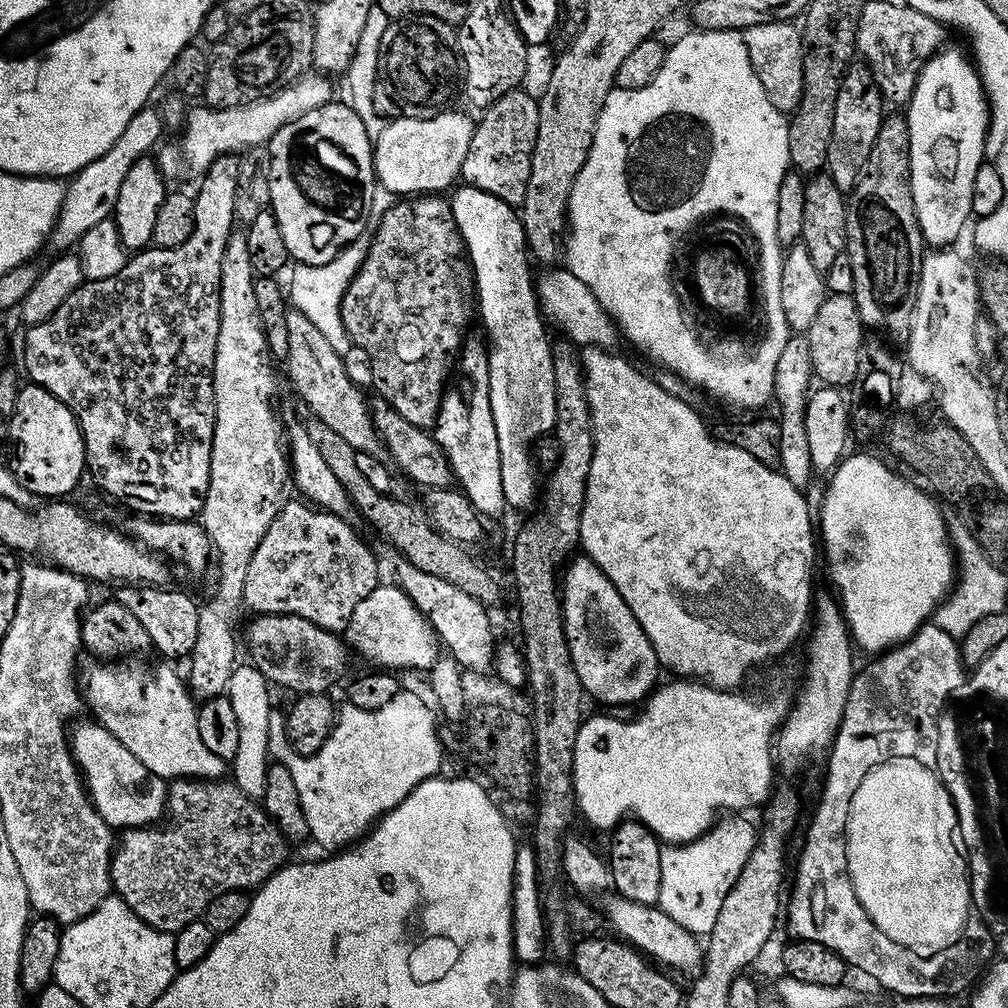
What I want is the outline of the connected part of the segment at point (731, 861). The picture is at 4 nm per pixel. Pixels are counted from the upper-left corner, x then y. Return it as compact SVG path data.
M744 818L717 819L712 827L697 840L690 840L687 844L668 846L661 851L662 890L658 907L666 914L670 914L670 918L674 918L678 926L697 934L707 934L712 931L714 922L718 918L718 910L722 910L722 902L726 894L730 894L730 886L734 886L738 874L742 874L742 868L746 866L746 860L750 858L758 839L757 825L740 819Z

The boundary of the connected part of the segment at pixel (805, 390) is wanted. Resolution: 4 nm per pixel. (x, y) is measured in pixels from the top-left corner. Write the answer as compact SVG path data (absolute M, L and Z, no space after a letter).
M794 334L787 340L786 347L782 350L781 357L778 358L778 365L775 366L773 399L781 407L780 430L776 432L779 448L779 467L787 481L801 490L807 489L806 486L810 476L814 474L805 428L805 406L810 394L810 382L812 383L813 378L814 373L812 371L812 359L810 358L807 335Z

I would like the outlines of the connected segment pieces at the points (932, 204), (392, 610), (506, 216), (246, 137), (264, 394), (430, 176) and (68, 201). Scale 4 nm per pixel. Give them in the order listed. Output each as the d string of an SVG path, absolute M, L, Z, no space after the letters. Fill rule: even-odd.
M948 48L931 60L932 57L921 67L912 98L906 105L910 130L910 182L914 210L925 245L952 246L959 238L964 223L966 228L972 216L974 174L978 174L978 166L985 163L983 144L988 132L989 105L980 84L980 75L968 56L964 57L956 48Z
M392 582L381 583L373 592L366 594L366 598L358 602L358 606L354 606L354 614L350 614L350 622L346 629L346 643L355 655L357 652L362 659L372 663L369 665L380 670L428 670L438 659L436 633L410 597Z
M459 185L452 194L449 199L452 220L460 232L466 256L468 252L472 264L478 294L478 310L486 330L487 343L490 345L490 410L494 414L494 426L498 434L504 503L509 509L524 508L531 500L533 503L538 496L538 468L534 463L533 445L540 436L551 433L556 427L552 365L554 348L551 343L548 345L545 321L535 293L534 278L530 276L530 256L519 213L513 205L502 202L500 198L472 185Z
M312 72L305 74L294 83L288 84L276 93L258 100L252 100L240 107L210 108L192 107L185 115L182 126L182 154L185 162L196 174L208 168L210 162L220 155L229 155L250 147L265 145L274 133L292 122L294 118L333 101L332 84L329 77Z
M234 230L230 234L230 238L226 242L226 252L222 254L222 278L220 279L220 317L218 318L218 346L214 350L214 370L212 371L212 385L214 386L214 394L216 395L216 417L214 418L214 434L212 435L212 449L210 450L210 482L208 483L208 489L206 490L206 498L204 499L204 509L200 511L198 517L199 523L204 525L204 532L208 536L208 541L212 543L214 549L215 559L218 561L220 559L220 577L216 580L216 592L212 592L208 596L208 601L205 604L201 603L199 605L200 613L198 614L198 638L194 641L194 650L190 659L187 661L188 664L188 676L186 672L186 684L190 689L193 697L197 701L203 702L214 698L215 696L222 696L227 693L228 683L230 682L231 674L238 665L238 659L236 659L236 632L232 629L232 619L235 618L239 612L242 612L242 605L244 603L244 587L246 586L246 570L250 570L250 558L254 558L254 550L258 550L258 542L262 542L262 537L266 535L266 530L270 530L270 522L274 522L274 518L280 513L280 507L286 503L286 495L284 496L284 491L287 488L290 488L290 463L289 463L289 453L286 451L286 436L282 431L282 424L280 428L280 420L276 417L276 412L272 409L272 395L276 392L276 372L272 369L272 363L274 363L274 357L271 352L268 350L268 339L264 337L264 329L260 322L260 311L256 308L256 299L254 298L254 286L256 285L256 280L254 279L254 273L252 267L250 266L250 249L246 246L246 231L244 230Z
M440 110L423 118L397 115L396 120L381 130L380 137L375 137L372 164L376 168L377 181L387 191L393 194L440 194L445 191L443 188L451 189L457 183L458 166L470 150L476 120L464 112L448 111Z
M152 106L140 108L138 114L130 118L126 130L122 130L118 142L114 142L114 146L110 146L110 150L106 150L102 158L94 158L94 162L90 162L67 181L64 201L50 233L53 253L64 254L75 249L86 230L90 230L90 226L98 226L98 222L109 219L115 213L118 190L122 186L122 181L126 179L126 174L130 174L130 166L149 155L153 151L151 148L155 149L161 143L159 140L163 132L166 132L166 125L160 119L159 111Z

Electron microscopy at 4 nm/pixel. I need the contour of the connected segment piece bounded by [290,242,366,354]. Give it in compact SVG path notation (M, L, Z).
M353 242L344 248L330 262L326 262L322 266L310 266L309 264L296 264L292 272L292 292L290 288L291 303L302 314L306 314L306 318L310 318L310 322L314 322L314 326L318 326L318 330L322 330L322 334L330 341L330 346L334 346L341 354L347 353L350 348L350 337L348 331L344 328L344 323L340 317L340 303L348 289L348 283L356 277L356 270L364 260L366 248L363 243Z

